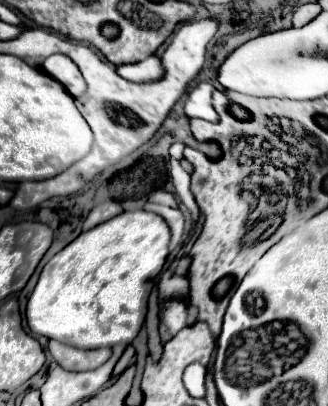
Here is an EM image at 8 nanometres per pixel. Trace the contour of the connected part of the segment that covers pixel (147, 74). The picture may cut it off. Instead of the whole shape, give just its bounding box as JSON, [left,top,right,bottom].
[126,55,164,83]

